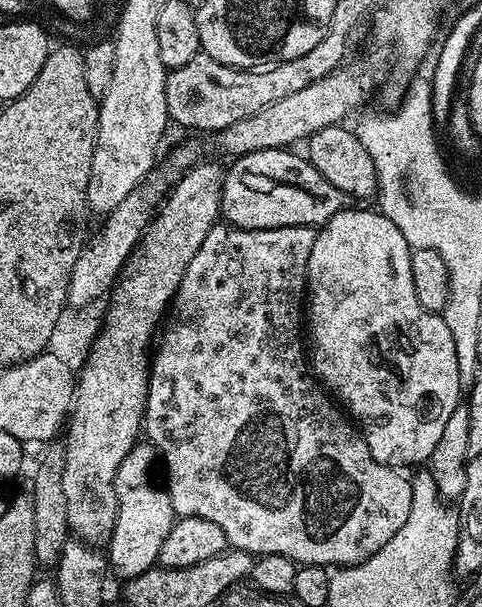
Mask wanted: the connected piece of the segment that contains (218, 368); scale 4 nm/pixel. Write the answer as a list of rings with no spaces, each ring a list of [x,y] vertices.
[[[220,222],[215,225],[213,230],[209,230],[209,234],[205,237],[205,242],[201,242],[201,247],[197,249],[197,254],[193,254],[193,262],[189,262],[189,270],[185,270],[185,278],[181,278],[181,286],[179,287],[179,291],[175,294],[173,306],[175,311],[177,310],[175,316],[177,322],[164,334],[163,342],[159,346],[159,353],[157,353],[156,356],[154,353],[153,359],[150,361],[149,379],[147,382],[147,405],[143,411],[142,431],[145,433],[146,439],[154,444],[156,449],[161,453],[162,467],[163,464],[167,467],[167,481],[165,481],[165,487],[171,496],[171,504],[175,508],[176,517],[196,516],[197,518],[205,518],[209,522],[221,526],[221,530],[225,530],[225,538],[232,549],[248,552],[255,558],[261,556],[284,556],[285,558],[294,560],[296,565],[299,566],[305,564],[344,566],[365,562],[371,555],[381,550],[385,542],[388,542],[389,538],[393,538],[393,534],[404,525],[405,520],[409,517],[410,503],[412,501],[412,495],[410,493],[411,482],[400,469],[385,466],[381,462],[377,462],[377,458],[373,458],[373,454],[369,454],[369,446],[363,440],[363,433],[359,431],[358,427],[356,427],[346,415],[344,415],[340,405],[320,387],[316,377],[309,371],[309,356],[305,351],[305,293],[307,291],[307,263],[309,262],[309,254],[313,251],[315,233],[316,229],[314,227],[233,228],[226,222]]]

